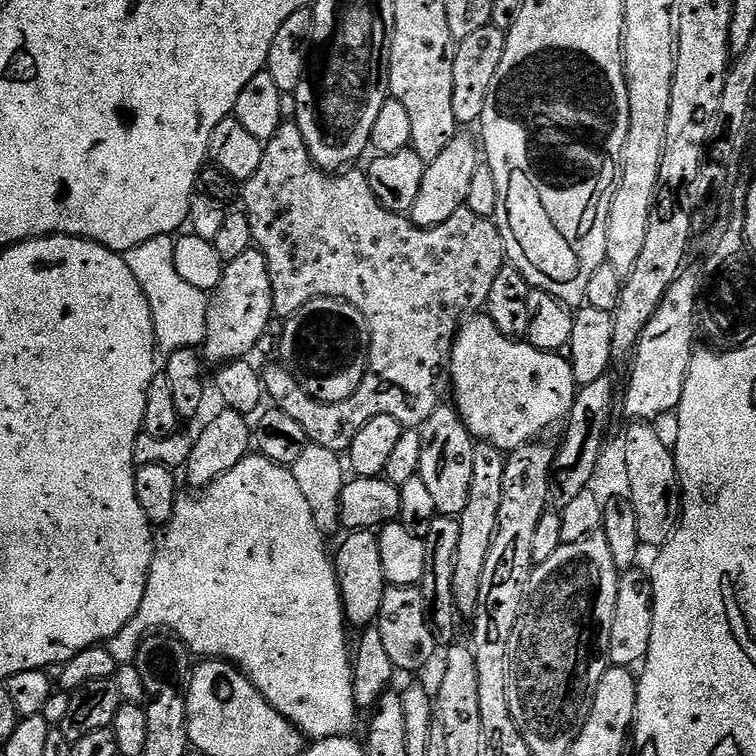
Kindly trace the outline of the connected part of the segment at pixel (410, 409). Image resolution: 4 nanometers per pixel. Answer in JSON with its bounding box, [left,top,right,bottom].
[242,122,506,454]

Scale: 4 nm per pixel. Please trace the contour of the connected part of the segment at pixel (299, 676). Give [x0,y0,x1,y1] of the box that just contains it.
[106,454,356,741]

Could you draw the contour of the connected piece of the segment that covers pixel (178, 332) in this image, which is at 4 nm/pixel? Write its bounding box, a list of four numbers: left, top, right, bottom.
[123,236,210,354]

